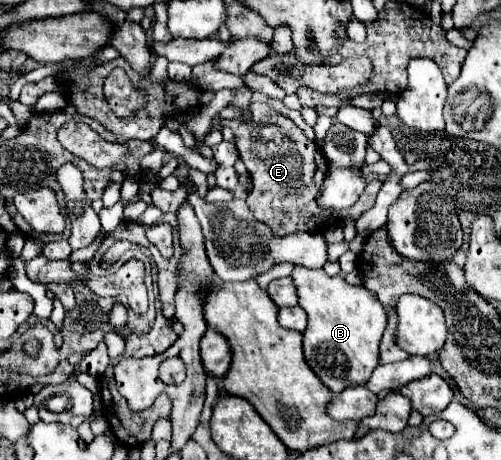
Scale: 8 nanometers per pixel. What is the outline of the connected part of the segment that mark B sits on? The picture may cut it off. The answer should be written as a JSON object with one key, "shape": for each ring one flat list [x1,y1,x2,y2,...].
{"shape":[[294,266,292,282,298,290,298,304,308,314,302,348,312,372,334,394,346,386,366,384,378,366,378,344,386,328,384,306,364,286,352,286,340,276,326,276,322,268,306,270,304,266]]}

